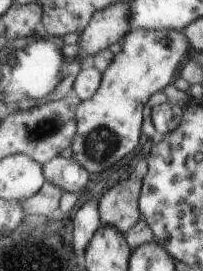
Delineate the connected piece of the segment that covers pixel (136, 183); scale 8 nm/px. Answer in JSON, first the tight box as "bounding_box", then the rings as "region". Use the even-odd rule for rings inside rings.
{"bounding_box":[97,175,142,232],"region":[[[122,175],[110,189],[98,199],[97,212],[101,224],[114,226],[119,232],[127,232],[140,219],[137,199],[142,180]]]}

